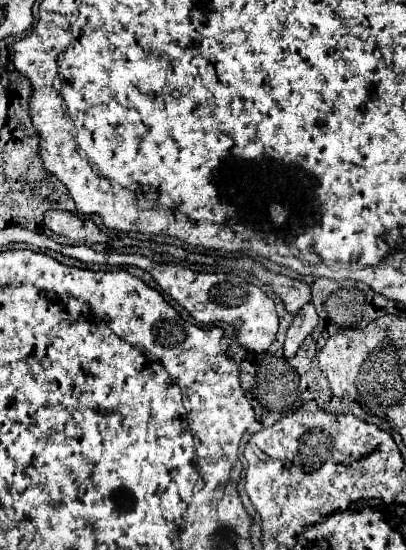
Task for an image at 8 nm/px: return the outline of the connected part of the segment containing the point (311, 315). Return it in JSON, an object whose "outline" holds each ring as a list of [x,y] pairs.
{"outline":[[[308,303],[306,307],[302,307],[300,315],[294,317],[292,325],[288,327],[286,333],[286,341],[284,341],[284,355],[286,357],[294,357],[296,351],[300,349],[302,341],[312,333],[312,329],[318,325],[318,315],[312,303]]]}

